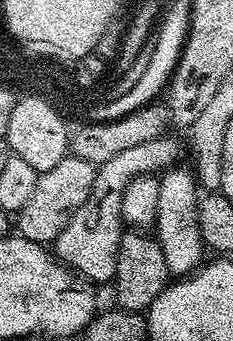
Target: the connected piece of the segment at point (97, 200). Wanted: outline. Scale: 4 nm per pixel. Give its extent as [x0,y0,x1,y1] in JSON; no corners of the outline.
[53,139,180,285]

